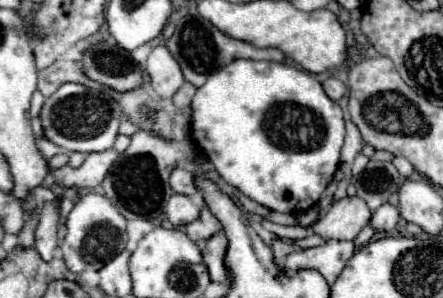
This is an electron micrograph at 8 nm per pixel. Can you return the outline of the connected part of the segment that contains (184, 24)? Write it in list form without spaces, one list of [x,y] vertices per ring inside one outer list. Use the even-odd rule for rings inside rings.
[[[184,16],[176,24],[176,32],[172,34],[172,38],[166,40],[166,48],[170,50],[170,54],[180,64],[184,78],[188,82],[192,82],[194,86],[202,86],[206,82],[206,78],[208,78],[210,72],[214,72],[214,70],[230,64],[234,58],[274,60],[274,62],[284,62],[286,60],[286,56],[278,48],[258,48],[258,46],[252,46],[248,42],[230,38],[230,36],[226,36],[224,32],[220,32],[212,22],[208,22],[202,16]]]

